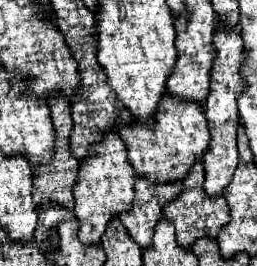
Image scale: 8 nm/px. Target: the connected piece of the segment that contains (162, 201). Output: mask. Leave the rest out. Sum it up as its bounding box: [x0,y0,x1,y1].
[119,178,183,250]

